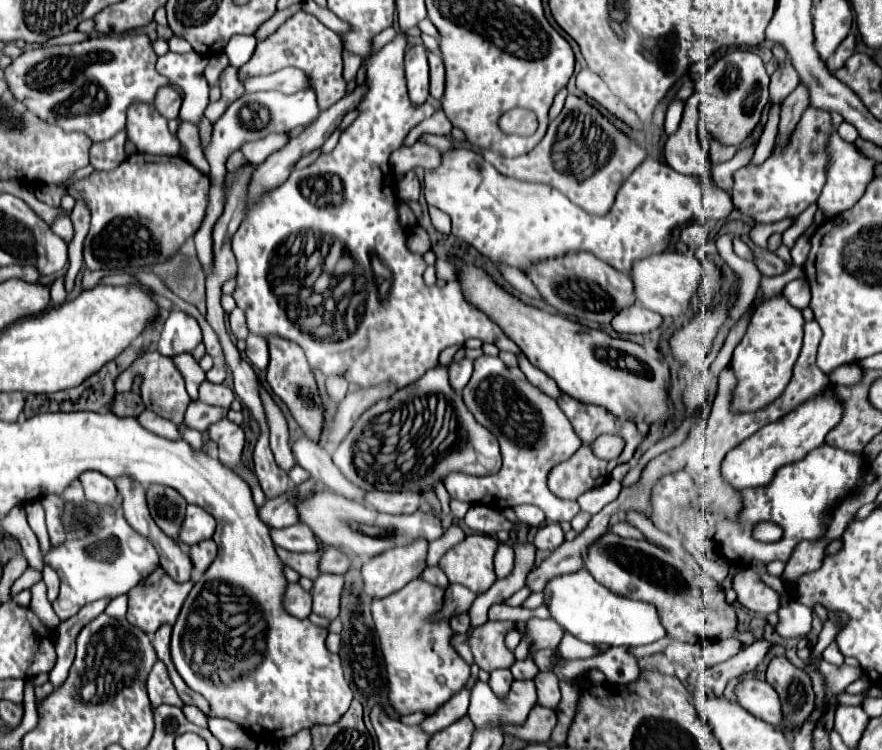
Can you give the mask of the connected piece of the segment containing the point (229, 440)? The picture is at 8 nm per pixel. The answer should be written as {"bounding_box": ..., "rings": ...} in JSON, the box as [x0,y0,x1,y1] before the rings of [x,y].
{"bounding_box":[207,419,266,507],"rings":[[[220,419],[220,421],[209,426],[207,431],[210,439],[218,443],[220,462],[226,467],[234,469],[238,475],[242,475],[248,481],[254,502],[256,506],[261,507],[266,500],[266,496],[254,471],[245,466],[241,460],[242,447],[244,447],[244,431],[228,419]]]}

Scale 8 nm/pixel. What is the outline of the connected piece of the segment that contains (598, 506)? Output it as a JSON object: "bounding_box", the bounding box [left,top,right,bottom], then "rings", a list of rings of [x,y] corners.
{"bounding_box":[578,479,622,515],"rings":[[[610,479],[608,483],[580,495],[578,505],[580,505],[582,511],[586,511],[590,515],[596,515],[598,511],[602,511],[608,503],[612,503],[618,497],[620,489],[622,489],[622,485],[618,481],[614,481],[614,479]]]}

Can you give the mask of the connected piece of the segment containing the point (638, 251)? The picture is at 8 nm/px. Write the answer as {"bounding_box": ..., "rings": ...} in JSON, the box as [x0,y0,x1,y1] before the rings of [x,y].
{"bounding_box":[424,147,698,273],"rings":[[[462,147],[446,151],[442,165],[436,171],[426,171],[424,179],[424,195],[428,205],[438,207],[440,211],[450,215],[452,233],[456,237],[476,247],[492,263],[516,267],[524,273],[528,273],[528,267],[534,267],[536,263],[582,251],[596,255],[600,261],[612,265],[622,273],[630,273],[636,261],[648,255],[668,251],[672,241],[670,237],[672,229],[678,225],[686,225],[694,215],[692,201],[696,201],[696,193],[698,193],[696,177],[682,175],[656,159],[646,159],[624,181],[612,209],[606,215],[592,215],[582,207],[576,207],[576,203],[572,203],[564,193],[556,191],[554,187],[504,177],[480,153]]]}

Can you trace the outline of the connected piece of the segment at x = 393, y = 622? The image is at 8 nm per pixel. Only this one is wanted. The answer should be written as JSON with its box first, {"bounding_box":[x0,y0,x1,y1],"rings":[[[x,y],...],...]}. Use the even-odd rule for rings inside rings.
{"bounding_box":[372,579,470,715],"rings":[[[414,579],[396,595],[372,601],[372,617],[388,671],[390,703],[400,715],[414,711],[426,711],[432,715],[470,679],[470,667],[450,645],[450,637],[454,633],[448,621],[426,623],[426,617],[438,611],[442,597],[444,589]]]}

